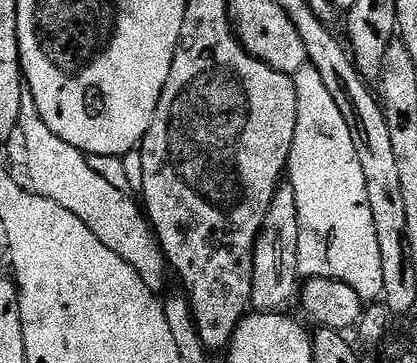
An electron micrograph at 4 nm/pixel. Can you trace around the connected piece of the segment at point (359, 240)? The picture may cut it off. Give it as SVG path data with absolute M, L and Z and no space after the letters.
M307 64L291 77L295 84L297 115L295 140L289 153L287 182L295 196L295 208L299 216L297 273L306 279L330 278L351 284L362 303L372 303L383 295L383 256L379 256L379 236L375 236L375 220L371 216L363 167L359 165L359 156L355 152L355 140L351 140L351 128L347 128L343 112L339 112L331 92L327 92L322 77L313 66Z

